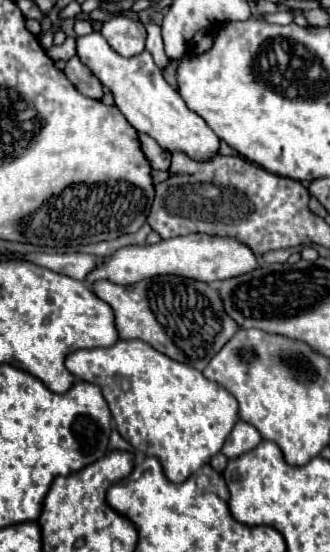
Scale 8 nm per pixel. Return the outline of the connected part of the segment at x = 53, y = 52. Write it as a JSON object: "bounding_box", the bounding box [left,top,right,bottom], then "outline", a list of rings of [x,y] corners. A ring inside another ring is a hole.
{"bounding_box":[48,37,76,61],"outline":[[[68,37],[60,47],[54,45],[52,49],[48,49],[48,55],[50,55],[54,61],[60,61],[60,59],[68,61],[70,57],[76,55],[76,41],[74,41],[72,37]]]}

